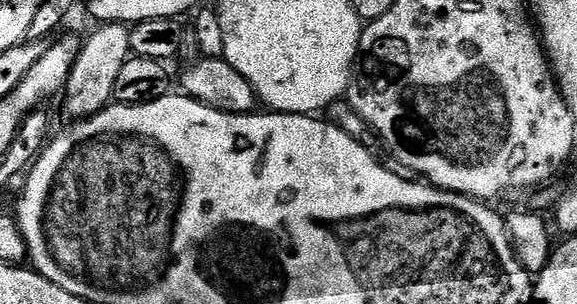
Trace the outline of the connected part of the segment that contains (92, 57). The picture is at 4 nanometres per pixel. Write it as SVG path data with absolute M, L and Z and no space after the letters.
M103 23L98 28L99 30L88 41L82 42L65 86L63 109L71 119L92 117L112 104L113 83L117 83L117 74L121 72L121 67L125 67L128 57L132 56L129 43L131 30L126 24Z

